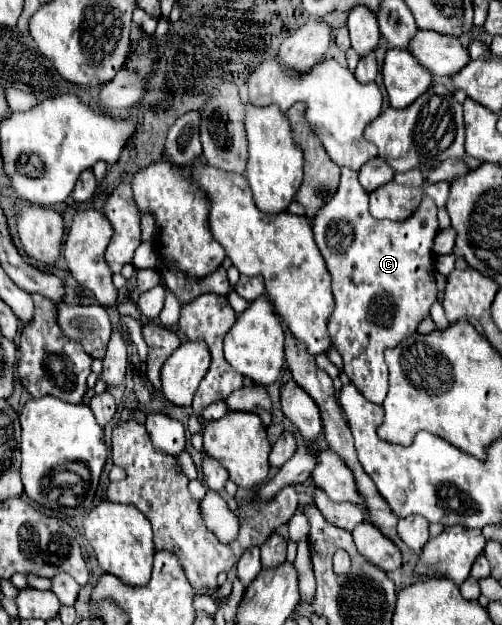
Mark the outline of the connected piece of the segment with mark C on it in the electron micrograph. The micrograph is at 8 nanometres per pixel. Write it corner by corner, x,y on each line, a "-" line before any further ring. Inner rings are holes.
341,168
341,182
335,196
315,214
311,222
315,242
327,262
327,268
333,276
333,296
335,312
329,320
329,336
339,354
343,356
345,374
349,380
375,404
383,404
387,394
387,364
385,350
397,346
405,336
415,334
421,320
429,316
429,308
439,296
433,264
433,240
439,232
437,224
437,206
433,198
425,196
417,212
405,222
375,220
369,214
369,194
361,188
357,172

